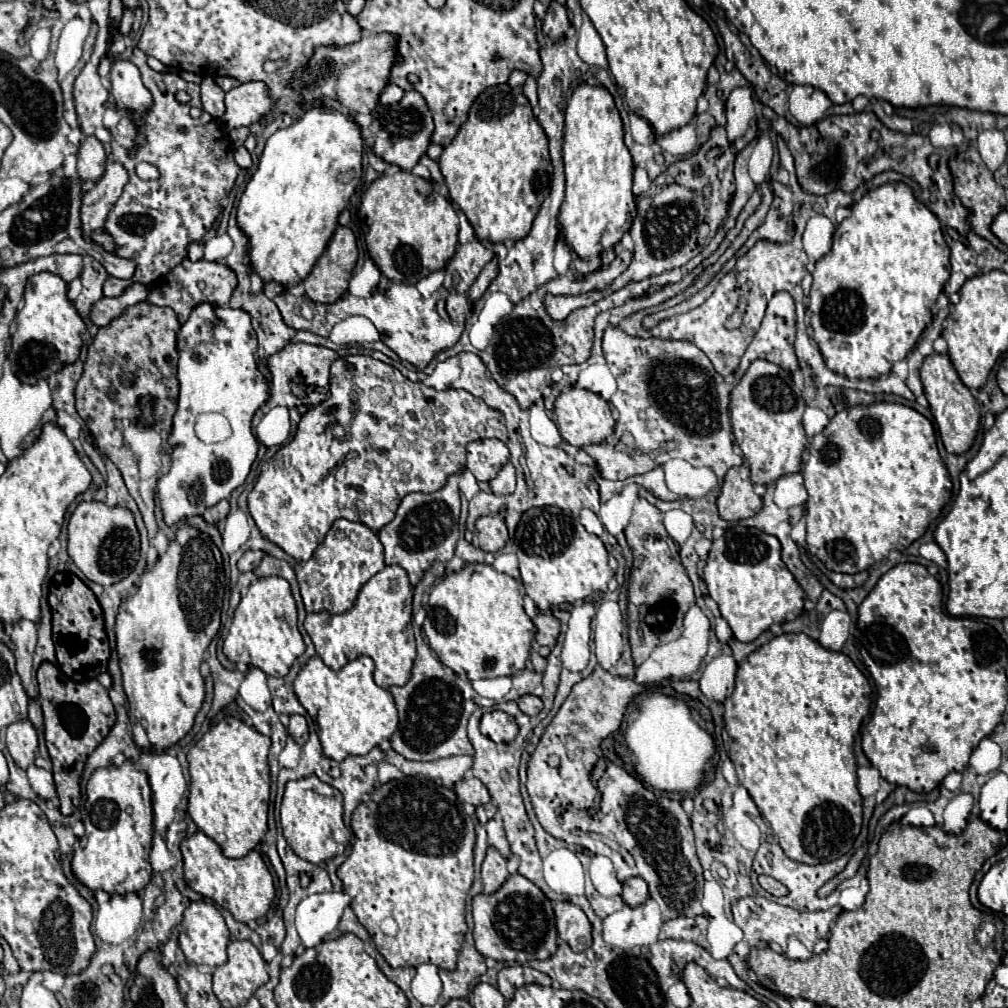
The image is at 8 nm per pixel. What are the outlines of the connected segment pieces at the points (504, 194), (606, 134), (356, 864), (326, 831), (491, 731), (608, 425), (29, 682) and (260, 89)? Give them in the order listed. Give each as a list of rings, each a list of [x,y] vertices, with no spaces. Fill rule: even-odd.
[[[499,84],[487,88],[479,94],[469,110],[467,122],[459,128],[457,136],[449,146],[445,146],[439,158],[441,174],[445,176],[445,184],[449,188],[449,196],[459,208],[465,212],[471,222],[477,238],[481,242],[501,244],[505,240],[525,238],[531,230],[531,222],[549,194],[551,188],[551,160],[547,152],[547,136],[539,126],[537,118],[531,112],[529,100],[523,96],[521,88],[511,88],[509,84]]]
[[[579,84],[573,92],[571,102],[565,110],[565,136],[563,136],[563,164],[567,190],[565,200],[561,204],[561,212],[557,216],[561,238],[569,244],[569,248],[581,260],[589,260],[591,256],[603,254],[607,248],[615,248],[623,234],[631,230],[633,218],[637,214],[637,202],[631,192],[633,184],[633,160],[623,142],[623,122],[613,104],[613,96],[601,86]]]
[[[405,776],[401,780],[391,780],[387,784],[377,784],[377,788],[371,792],[369,796],[369,802],[367,804],[359,804],[359,808],[353,812],[353,818],[351,818],[351,828],[353,828],[353,848],[351,848],[351,854],[349,858],[339,866],[337,870],[337,876],[339,880],[343,882],[343,890],[351,896],[351,908],[355,912],[355,916],[359,918],[359,922],[367,928],[367,932],[371,934],[371,938],[375,940],[375,946],[377,950],[381,952],[381,956],[387,960],[387,964],[391,968],[417,968],[417,964],[433,964],[437,968],[443,968],[443,970],[453,970],[457,968],[457,956],[461,952],[461,944],[463,944],[463,938],[465,938],[465,930],[467,930],[467,924],[465,924],[465,898],[469,894],[469,888],[473,884],[473,846],[475,846],[475,830],[473,830],[473,822],[471,818],[465,814],[463,810],[463,804],[457,800],[455,792],[449,790],[449,788],[443,788],[427,778],[411,778],[411,776]],[[383,918],[393,918],[399,926],[399,932],[395,936],[387,936],[381,932],[379,928],[379,922]]]
[[[317,776],[299,778],[287,782],[281,802],[281,826],[287,844],[311,864],[321,864],[335,856],[341,856],[351,840],[351,832],[343,824],[343,796],[337,788],[321,782]]]
[[[493,710],[483,714],[481,718],[481,732],[485,736],[489,736],[493,742],[511,742],[519,728],[515,724],[515,718],[501,712],[501,710]]]
[[[569,388],[557,396],[555,422],[557,422],[557,428],[563,436],[563,440],[569,442],[571,446],[577,446],[577,448],[583,448],[589,444],[601,444],[607,436],[613,434],[613,428],[615,428],[615,420],[611,416],[609,402],[605,402],[599,394],[593,394],[583,388],[579,388],[579,390]]]
[[[19,620],[13,630],[11,638],[15,642],[15,658],[17,658],[17,674],[21,676],[21,684],[29,700],[39,700],[39,690],[33,682],[33,654],[37,644],[37,624],[29,620]]]
[[[247,82],[225,94],[225,114],[219,118],[223,132],[231,132],[241,126],[251,126],[273,108],[273,100],[267,94],[263,82]]]

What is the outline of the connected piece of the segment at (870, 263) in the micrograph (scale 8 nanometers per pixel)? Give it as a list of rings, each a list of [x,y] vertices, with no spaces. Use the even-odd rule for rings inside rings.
[[[889,182],[869,190],[853,204],[851,216],[837,226],[831,250],[815,264],[813,272],[809,324],[827,368],[851,380],[869,380],[889,374],[893,362],[907,358],[921,332],[931,322],[933,304],[943,292],[949,272],[949,246],[945,244],[939,220],[913,196],[913,190],[903,182]]]

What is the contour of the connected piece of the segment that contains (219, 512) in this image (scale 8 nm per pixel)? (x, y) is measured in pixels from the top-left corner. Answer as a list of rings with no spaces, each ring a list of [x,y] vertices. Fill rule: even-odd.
[[[221,500],[217,506],[209,508],[209,510],[203,514],[203,518],[205,518],[207,524],[217,526],[221,520],[225,520],[227,514],[229,514],[229,502],[227,502],[227,500]]]

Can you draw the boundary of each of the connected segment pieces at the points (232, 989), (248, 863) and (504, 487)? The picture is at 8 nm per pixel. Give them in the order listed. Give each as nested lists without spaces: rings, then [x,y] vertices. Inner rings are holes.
[[[247,940],[231,942],[227,954],[229,960],[213,972],[213,994],[221,1004],[245,1006],[255,990],[269,980],[267,962]]]
[[[195,832],[191,838],[183,840],[181,852],[185,862],[185,882],[195,892],[213,900],[217,906],[229,910],[235,920],[245,924],[249,920],[259,920],[267,914],[275,898],[275,886],[273,886],[273,876],[265,866],[263,858],[259,856],[259,852],[253,850],[237,860],[225,858],[221,848],[203,832]]]
[[[511,470],[511,474],[499,472],[495,476],[495,480],[491,480],[489,484],[491,484],[493,494],[513,494],[515,492],[515,474],[513,474],[513,470]]]

